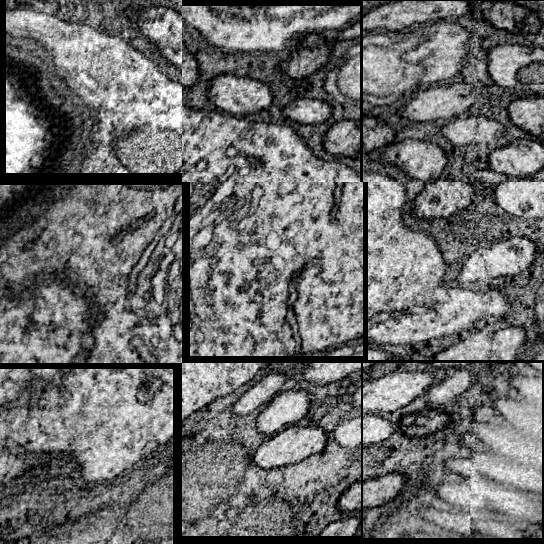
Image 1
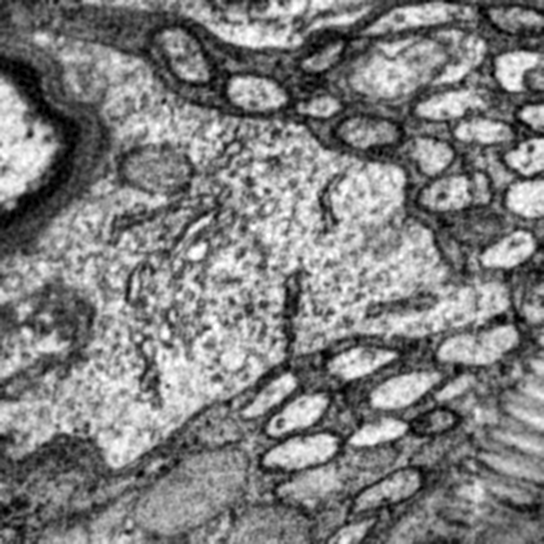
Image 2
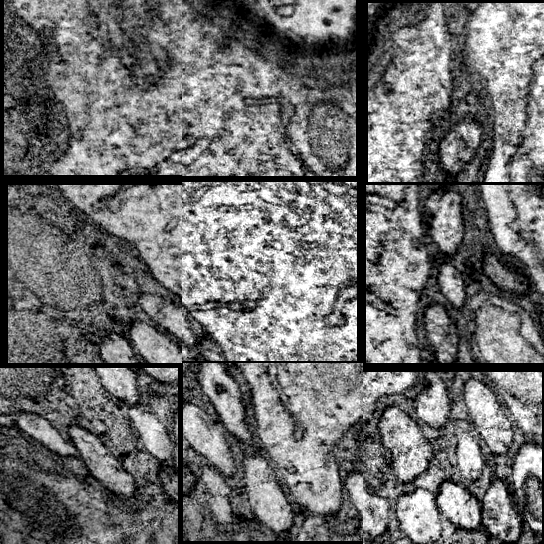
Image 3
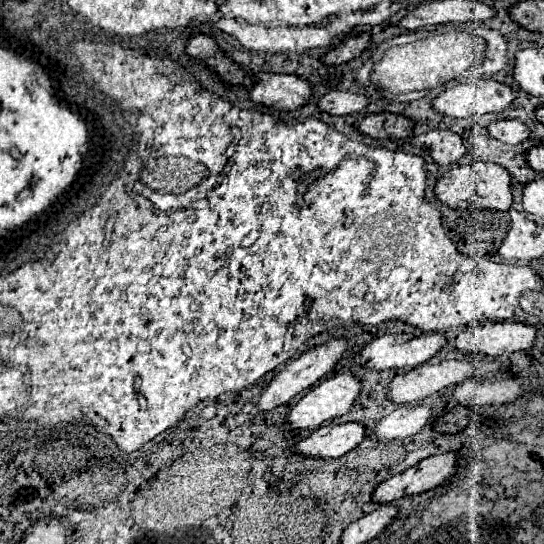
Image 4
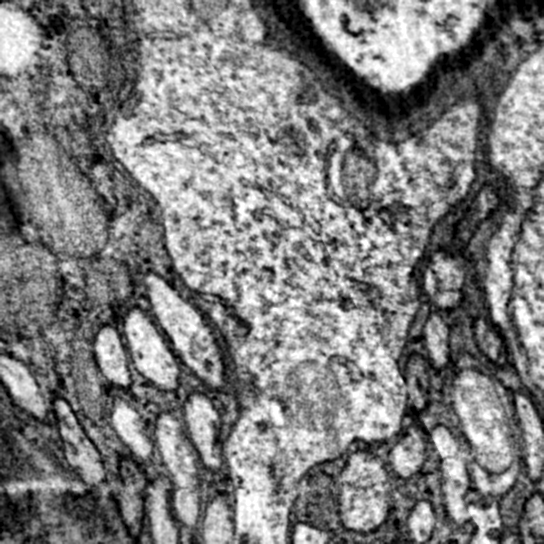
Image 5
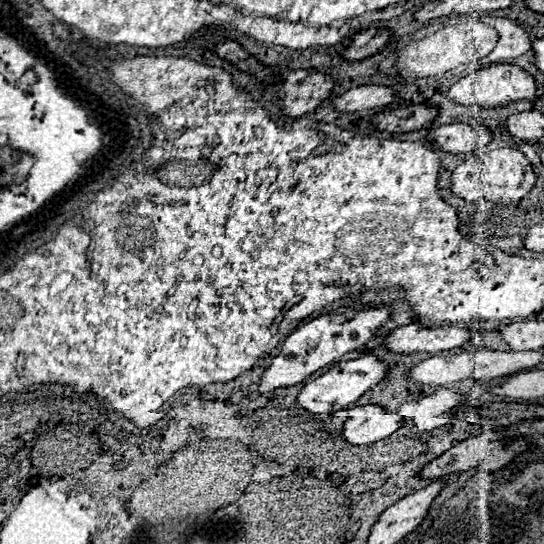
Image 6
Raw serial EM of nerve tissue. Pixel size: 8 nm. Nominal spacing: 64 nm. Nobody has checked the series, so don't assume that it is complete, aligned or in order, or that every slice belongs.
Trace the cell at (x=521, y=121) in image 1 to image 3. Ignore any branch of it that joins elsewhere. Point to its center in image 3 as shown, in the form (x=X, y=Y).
(x=499, y=517)

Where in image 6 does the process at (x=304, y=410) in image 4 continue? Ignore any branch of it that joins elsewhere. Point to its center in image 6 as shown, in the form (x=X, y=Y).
(x=346, y=383)

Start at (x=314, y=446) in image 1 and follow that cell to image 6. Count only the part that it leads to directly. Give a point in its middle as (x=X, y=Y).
(x=370, y=426)

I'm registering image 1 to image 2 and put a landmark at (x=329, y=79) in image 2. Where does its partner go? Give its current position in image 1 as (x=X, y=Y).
(x=325, y=81)

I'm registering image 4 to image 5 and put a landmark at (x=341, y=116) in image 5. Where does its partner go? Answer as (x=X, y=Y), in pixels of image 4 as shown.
(x=121, y=195)

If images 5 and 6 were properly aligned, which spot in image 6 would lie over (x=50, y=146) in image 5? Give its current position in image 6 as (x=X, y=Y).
(x=142, y=493)

